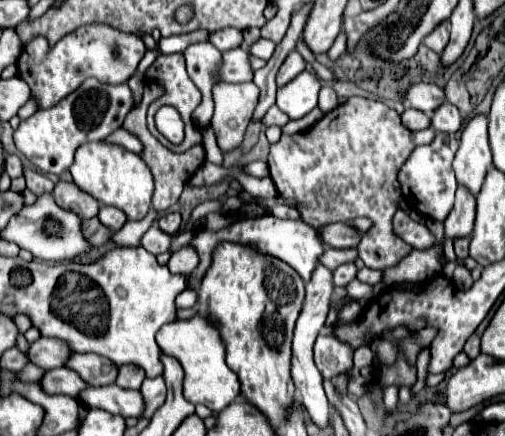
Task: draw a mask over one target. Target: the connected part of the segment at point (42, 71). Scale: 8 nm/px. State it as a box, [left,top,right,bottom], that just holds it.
[16,23,146,109]

